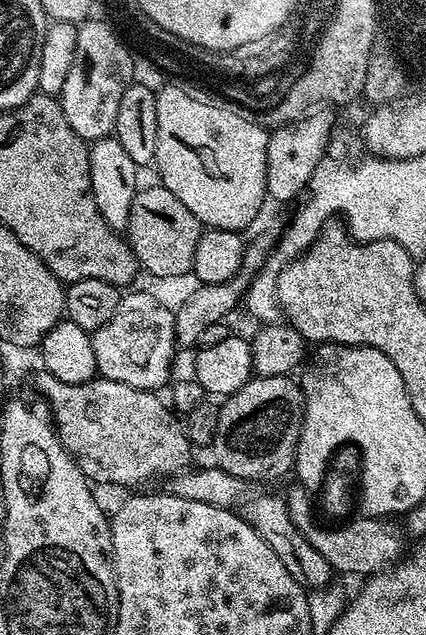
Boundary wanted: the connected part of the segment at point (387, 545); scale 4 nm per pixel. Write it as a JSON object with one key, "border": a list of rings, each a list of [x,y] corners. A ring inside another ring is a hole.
{"border":[[[302,486],[295,487],[286,492],[290,518],[297,530],[308,539],[310,546],[314,546],[314,550],[318,550],[318,554],[322,554],[322,558],[326,558],[326,562],[330,562],[330,566],[337,573],[353,572],[354,575],[360,576],[359,578],[367,578],[401,559],[401,533],[399,531],[396,533],[388,525],[391,523],[380,518],[352,518],[339,526],[319,528],[316,525],[317,517],[314,515],[314,505],[308,498],[308,491]]]}

